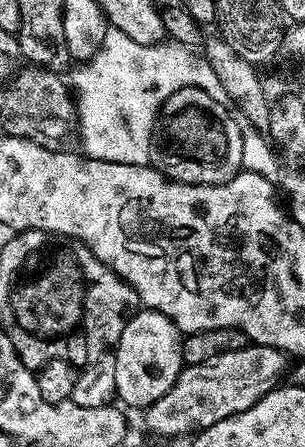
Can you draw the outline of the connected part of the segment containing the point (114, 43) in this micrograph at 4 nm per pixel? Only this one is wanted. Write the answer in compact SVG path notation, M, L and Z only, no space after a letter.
M110 29L106 33L106 41L102 41L102 49L94 53L94 57L81 62L76 72L71 72L70 90L76 101L76 118L78 120L78 140L84 148L83 154L90 159L114 161L126 165L145 165L150 157L150 141L152 130L156 124L162 105L178 89L197 87L210 97L218 100L225 98L221 81L211 69L203 54L191 47L183 47L180 43L161 41L157 44L140 45L138 41L130 41L126 33Z

